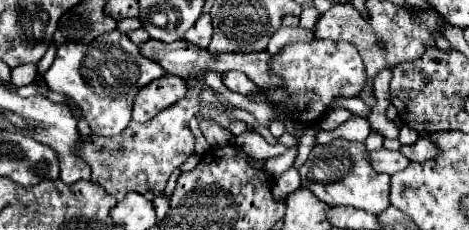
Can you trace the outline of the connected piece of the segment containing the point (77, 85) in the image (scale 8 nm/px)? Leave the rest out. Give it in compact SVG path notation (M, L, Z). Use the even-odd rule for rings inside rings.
M112 30L94 38L90 46L72 42L62 44L52 66L42 74L42 80L50 90L68 94L78 102L94 134L116 136L122 134L132 118L132 102L138 90L164 74L166 72L162 70L162 66L142 56L138 52L138 46L126 34Z

